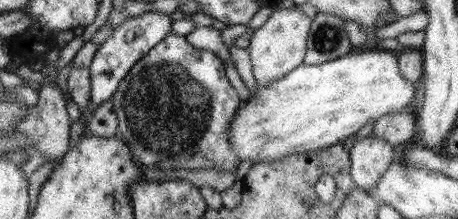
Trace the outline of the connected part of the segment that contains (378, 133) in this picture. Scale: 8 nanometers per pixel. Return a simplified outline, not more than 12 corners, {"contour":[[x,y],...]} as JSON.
{"contour":[[413,109],[374,122],[372,135],[400,149],[417,128]]}

